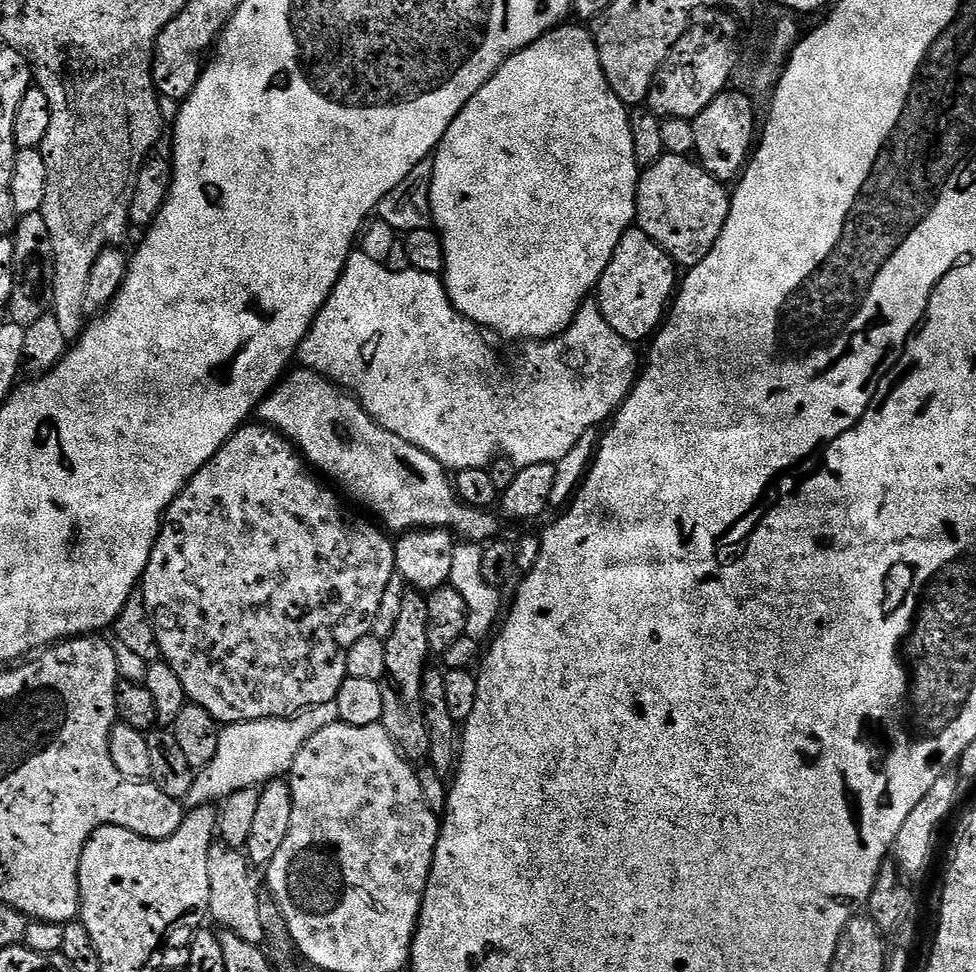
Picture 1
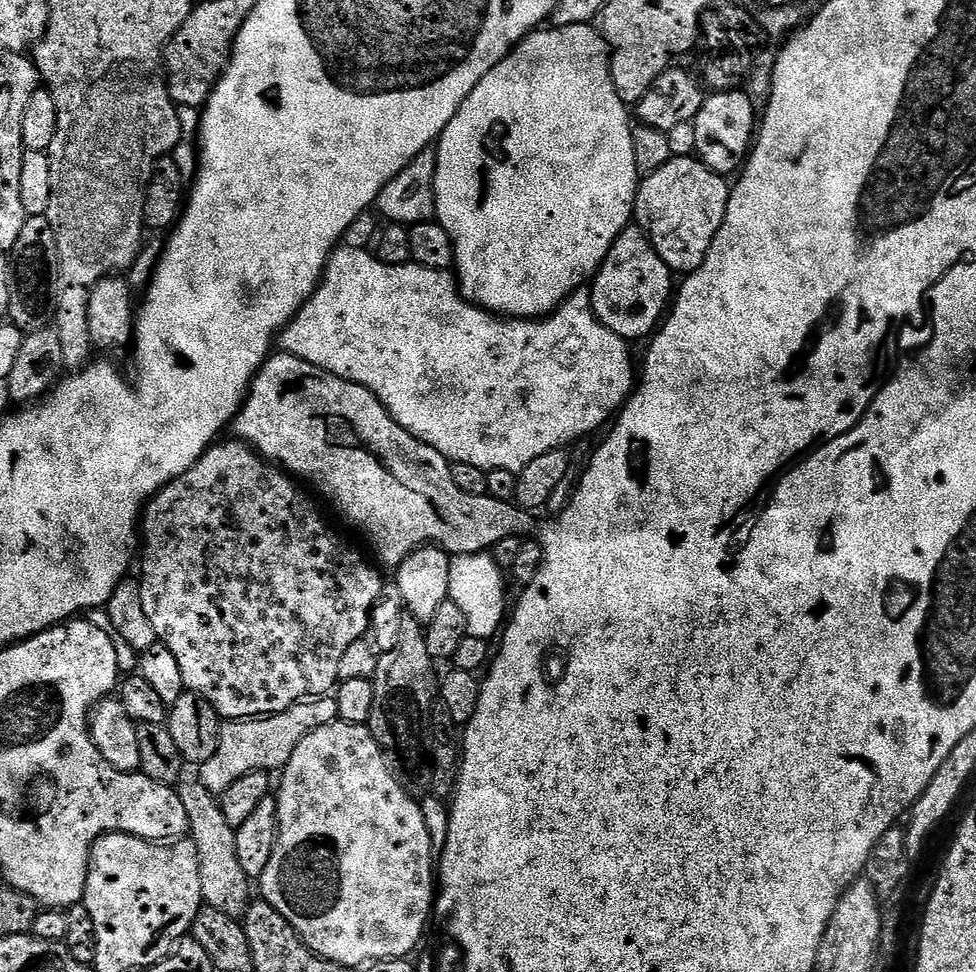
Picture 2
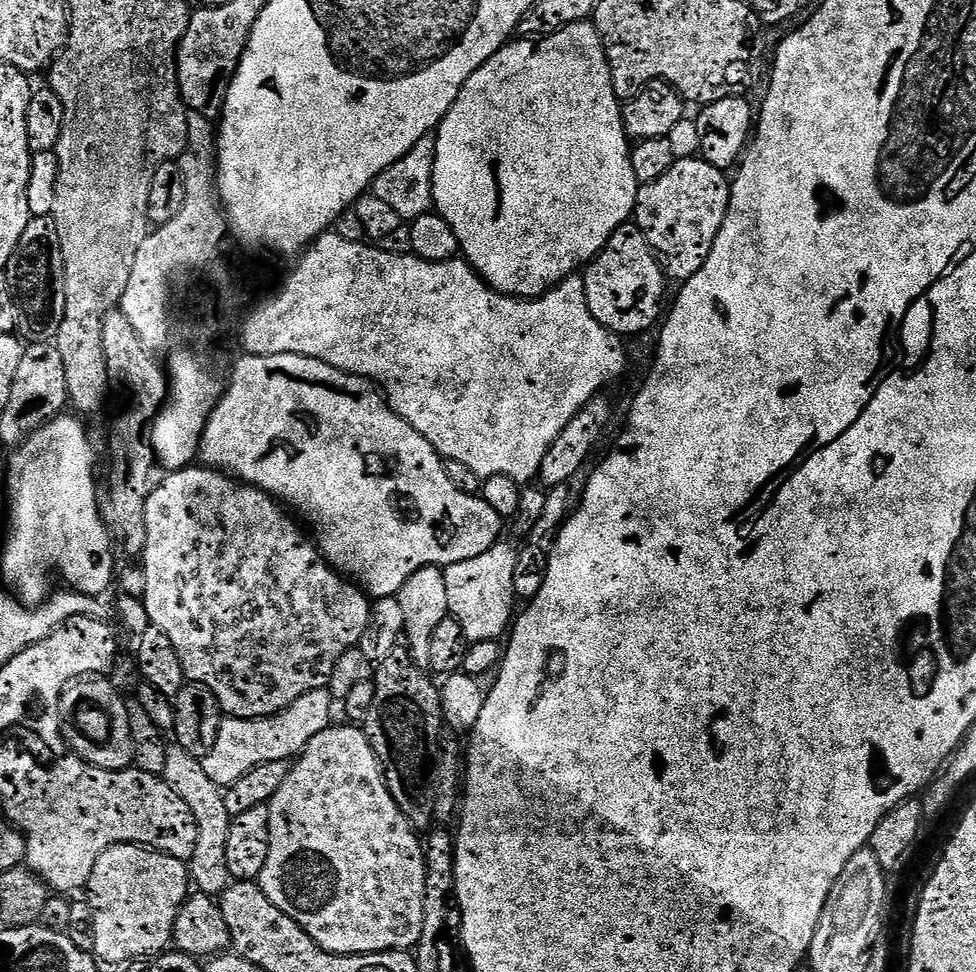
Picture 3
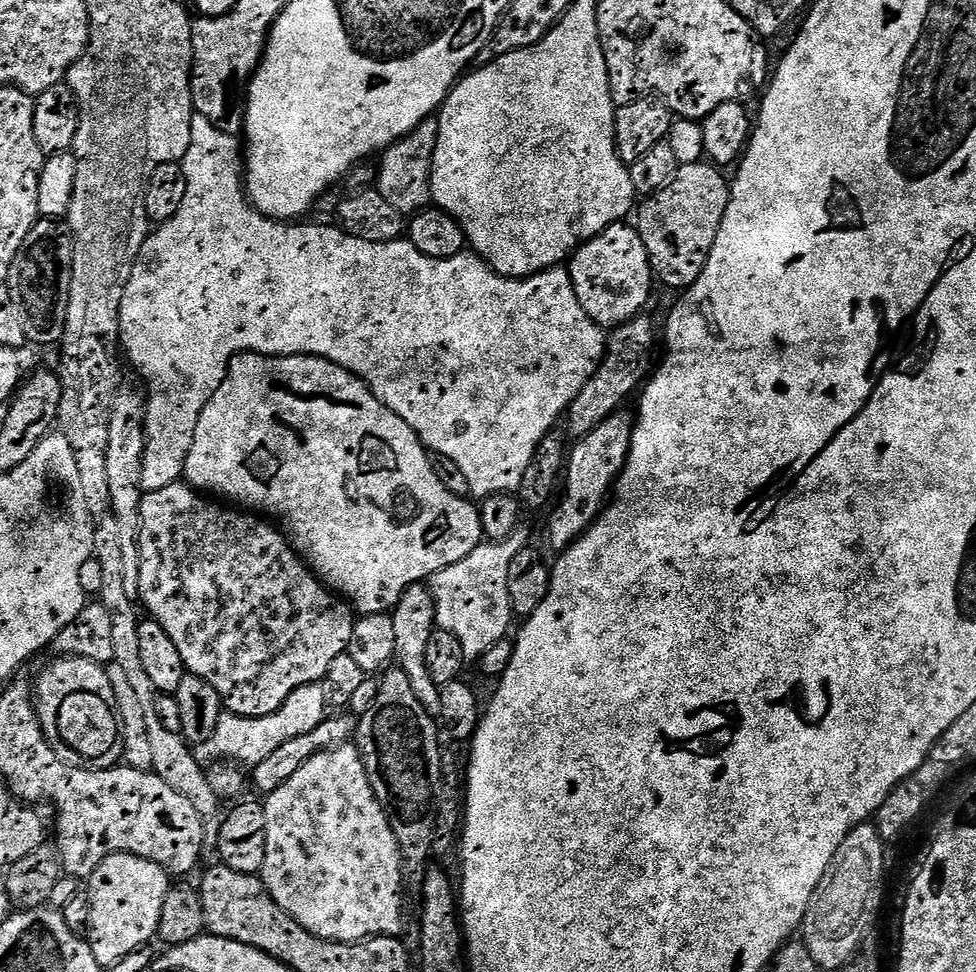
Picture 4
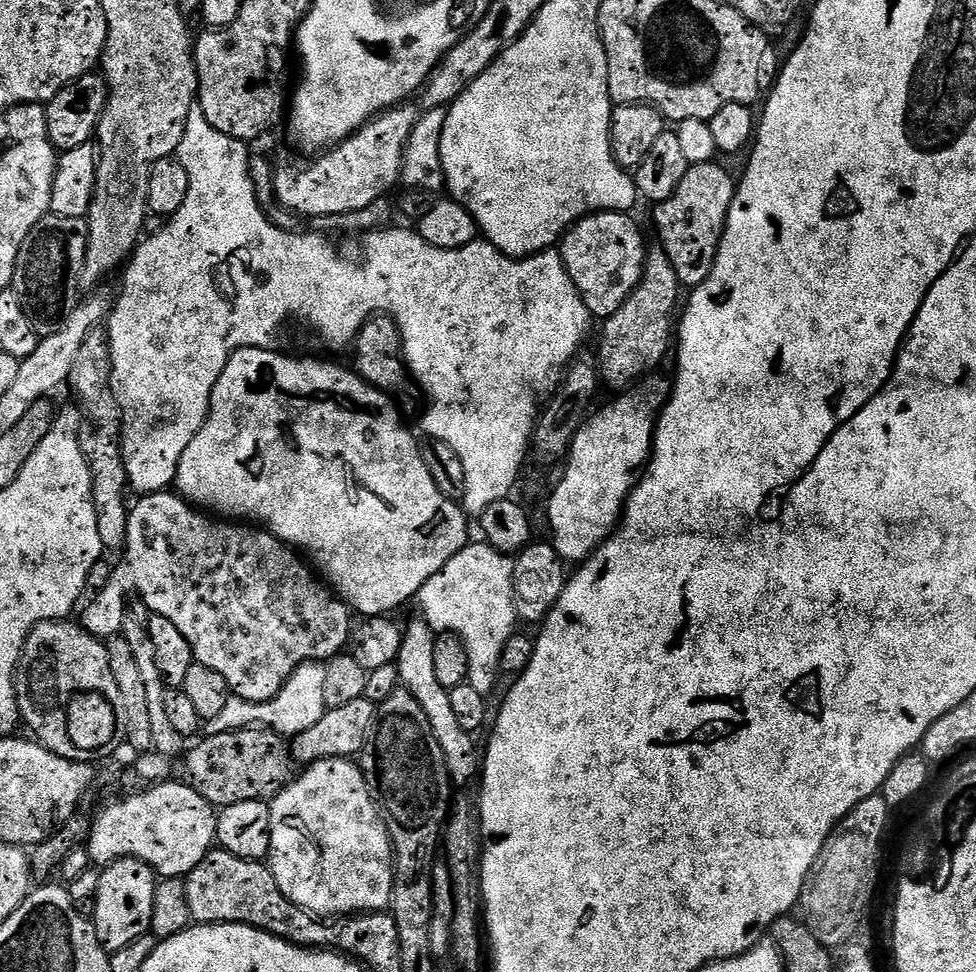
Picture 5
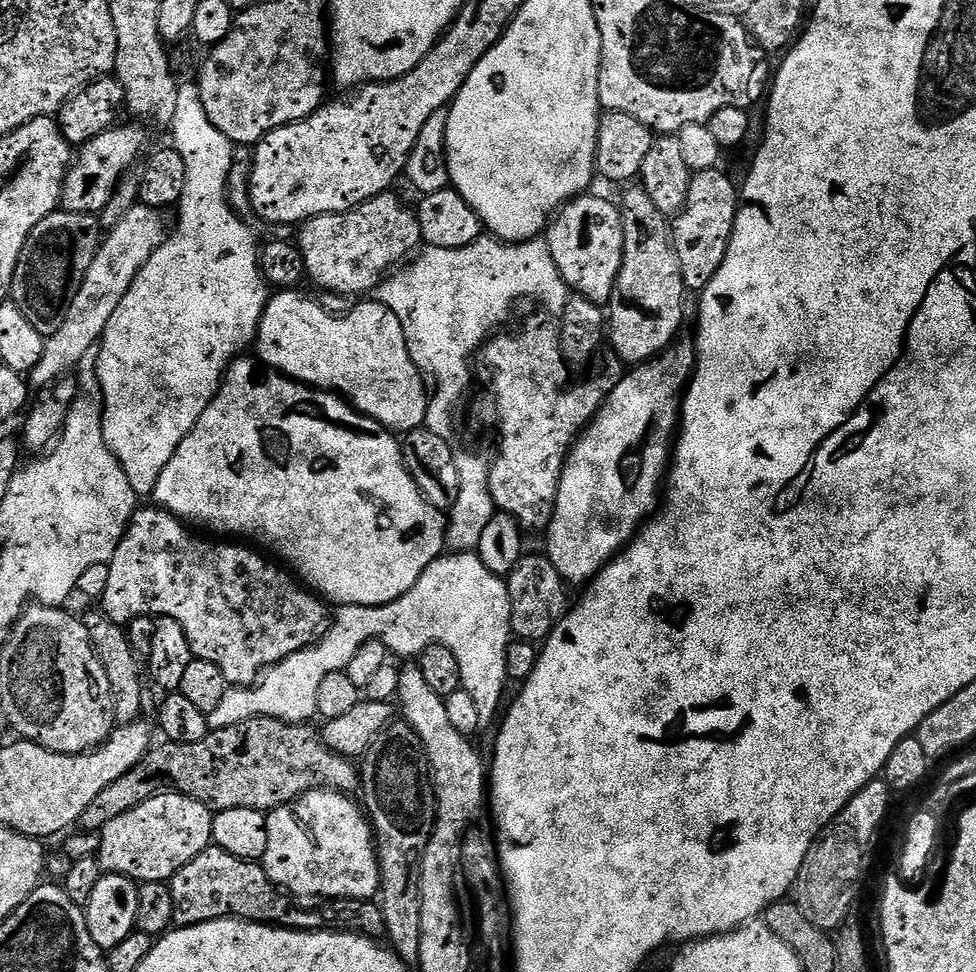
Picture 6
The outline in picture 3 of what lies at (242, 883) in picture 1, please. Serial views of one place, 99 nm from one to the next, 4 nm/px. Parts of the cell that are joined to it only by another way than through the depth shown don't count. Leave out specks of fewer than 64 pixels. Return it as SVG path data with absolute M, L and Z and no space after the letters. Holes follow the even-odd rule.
M177 743L166 750L166 766L162 778L176 791L178 798L190 806L190 814L194 814L194 822L198 826L198 842L194 846L192 859L187 861L191 883L195 891L205 892L213 898L219 897L233 883L230 866L226 866L226 838L230 838L233 816L226 810L221 785L210 782L201 757L191 756Z

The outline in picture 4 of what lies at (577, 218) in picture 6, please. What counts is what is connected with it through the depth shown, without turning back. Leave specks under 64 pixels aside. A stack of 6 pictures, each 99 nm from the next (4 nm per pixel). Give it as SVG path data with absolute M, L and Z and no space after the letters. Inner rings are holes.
M621 222L606 226L602 234L590 238L572 253L566 267L574 294L582 302L582 310L596 324L605 330L611 330L627 320L641 315L652 296L654 273L652 259L640 237L640 231L631 223Z

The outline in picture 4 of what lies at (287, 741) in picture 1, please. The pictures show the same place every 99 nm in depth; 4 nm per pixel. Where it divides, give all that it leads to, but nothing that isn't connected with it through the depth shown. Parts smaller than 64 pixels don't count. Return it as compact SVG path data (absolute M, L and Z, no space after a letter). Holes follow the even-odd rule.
M314 684L294 690L294 694L286 698L286 702L277 712L266 714L262 718L246 718L225 711L218 718L218 726L206 745L209 761L216 762L221 758L227 758L244 766L257 764L262 762L262 758L267 758L273 750L278 750L282 742L298 738L298 734L310 734L310 730L318 727L324 719L326 719L324 689Z

